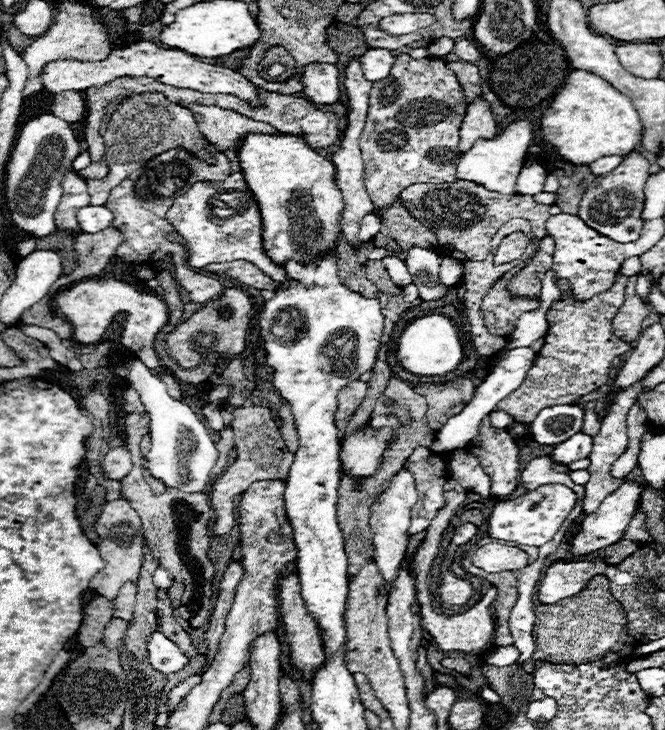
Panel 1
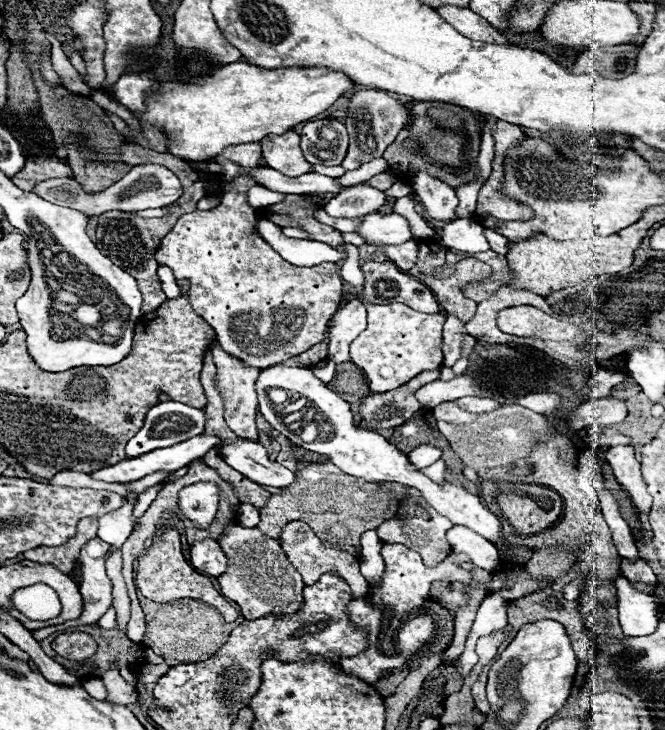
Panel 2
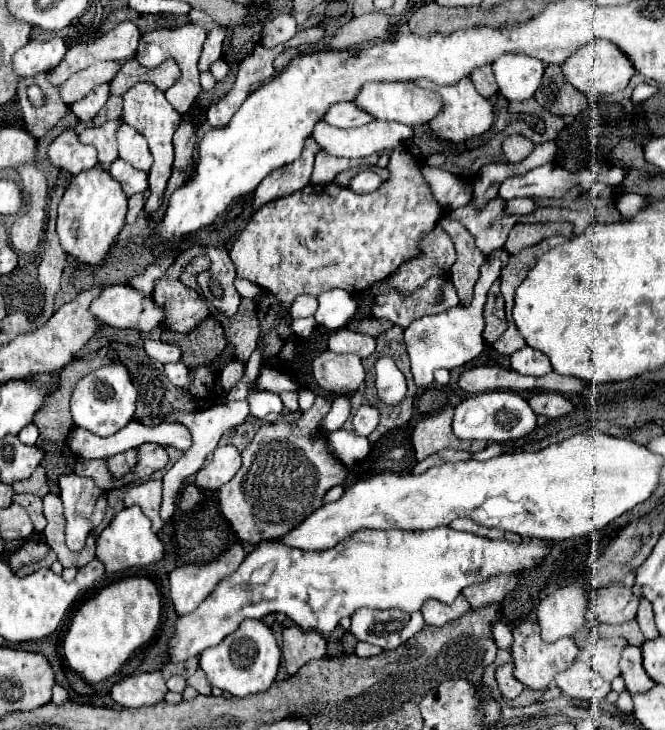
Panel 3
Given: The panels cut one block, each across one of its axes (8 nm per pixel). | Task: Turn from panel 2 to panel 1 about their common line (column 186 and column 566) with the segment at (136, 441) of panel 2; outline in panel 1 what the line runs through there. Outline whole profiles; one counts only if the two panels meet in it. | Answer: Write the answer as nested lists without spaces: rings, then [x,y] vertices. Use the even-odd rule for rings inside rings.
[[[558,404],[544,408],[532,422],[530,422],[530,434],[538,444],[554,446],[568,436],[574,436],[582,430],[584,422],[584,410],[576,404]]]

